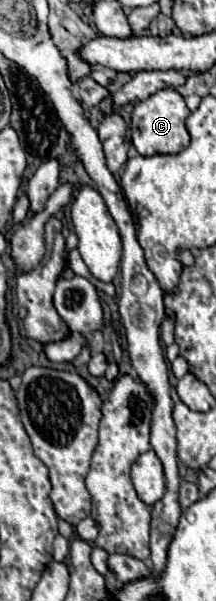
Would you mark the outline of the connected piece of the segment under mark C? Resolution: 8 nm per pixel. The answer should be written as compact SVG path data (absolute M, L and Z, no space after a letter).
M165 87L147 101L137 103L131 113L131 141L139 155L183 151L189 145L189 133L185 129L185 119L189 117L189 113L191 111L187 109L185 99L173 87Z

